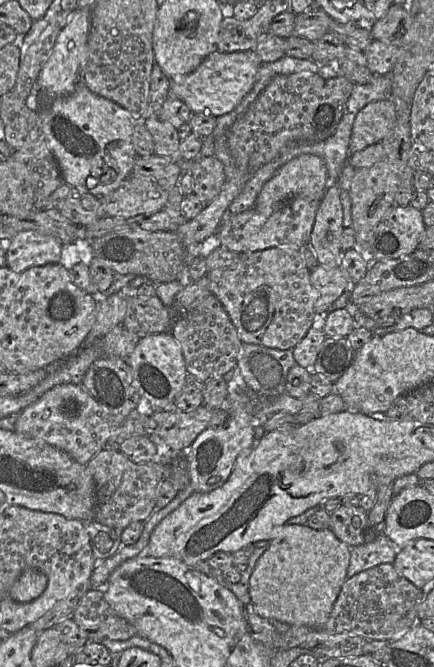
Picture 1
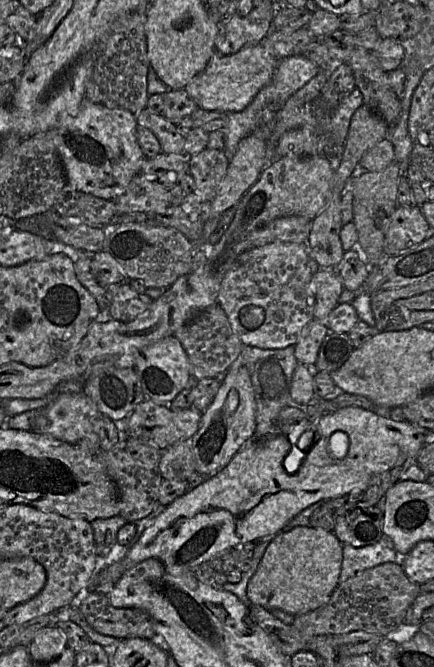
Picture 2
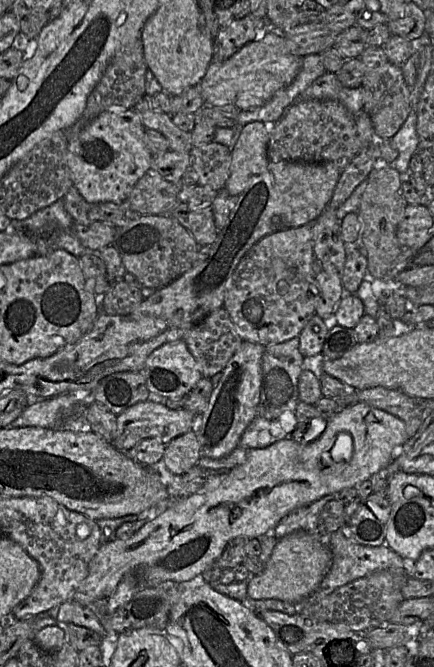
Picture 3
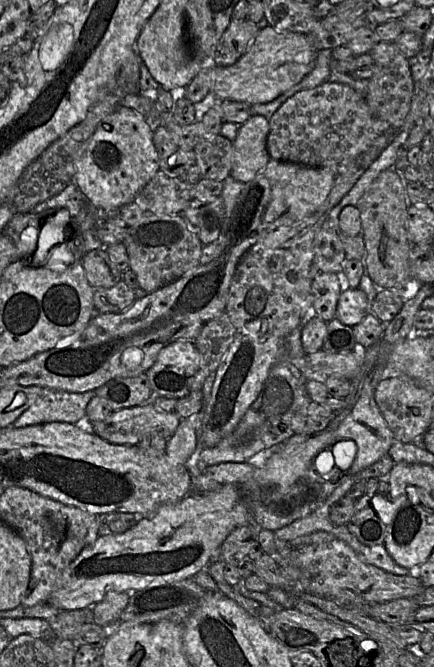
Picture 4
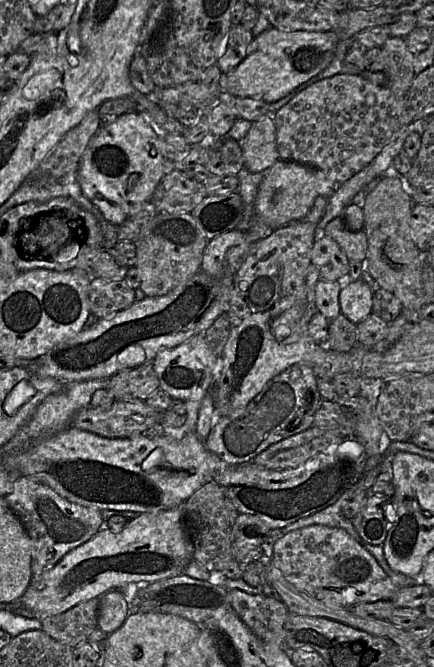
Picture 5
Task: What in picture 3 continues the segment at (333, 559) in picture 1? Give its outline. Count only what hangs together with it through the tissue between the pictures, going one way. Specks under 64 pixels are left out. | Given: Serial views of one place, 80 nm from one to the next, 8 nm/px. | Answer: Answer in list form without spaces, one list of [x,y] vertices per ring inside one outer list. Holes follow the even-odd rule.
[[[295,532],[279,539],[264,571],[253,576],[247,585],[247,594],[254,600],[278,599],[298,603],[318,589],[331,564],[331,553],[318,536]]]

